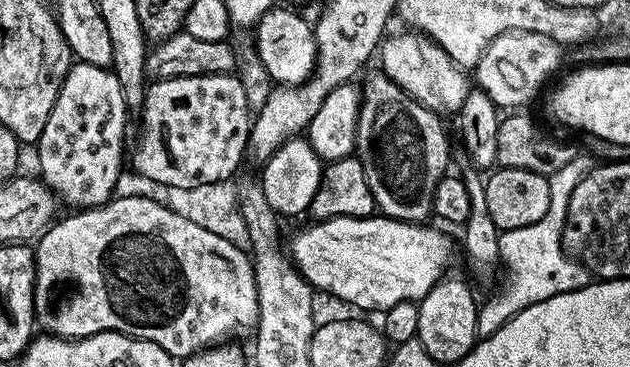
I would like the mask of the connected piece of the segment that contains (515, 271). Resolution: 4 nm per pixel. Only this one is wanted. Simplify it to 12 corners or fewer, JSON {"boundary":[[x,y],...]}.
{"boundary":[[589,154],[549,178],[549,209],[499,234],[510,290],[478,309],[487,339],[524,309],[592,281],[562,245]]}

